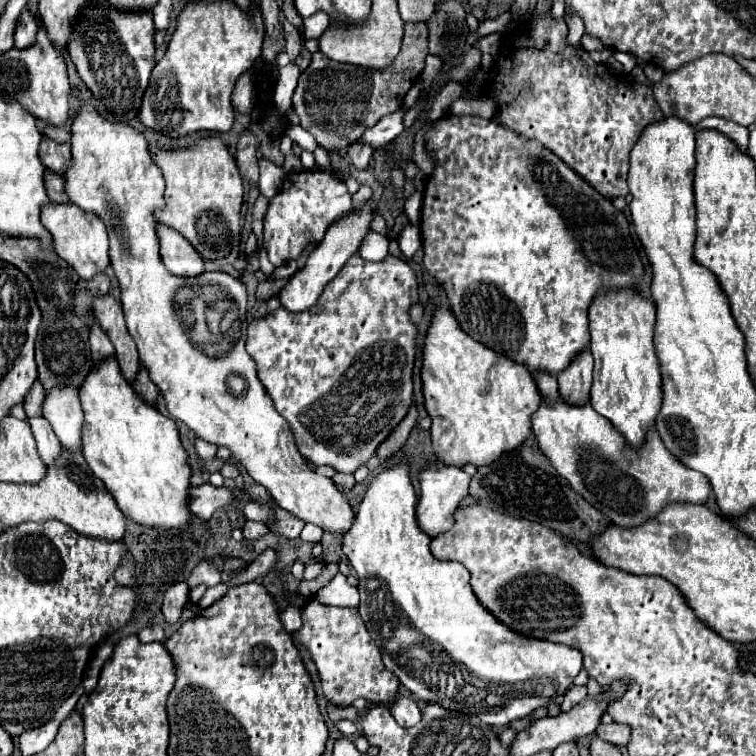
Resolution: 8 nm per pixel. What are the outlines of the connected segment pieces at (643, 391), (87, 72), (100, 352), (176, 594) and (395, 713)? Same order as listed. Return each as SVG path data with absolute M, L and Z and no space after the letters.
M630 287L630 291L602 291L602 295L598 295L598 299L594 299L590 305L590 351L594 355L594 385L590 391L590 405L594 411L604 415L632 447L640 447L644 443L646 431L654 425L662 405L662 375L652 343L654 323L654 303L642 297L640 291L634 291L634 287Z
M86 1L82 3L82 15L78 17L76 27L68 39L68 55L72 57L80 79L92 91L94 99L118 121L136 125L140 113L140 101L148 87L150 73L154 69L154 23L150 11L114 11L106 1Z
M94 323L94 327L90 327L90 349L92 349L94 361L114 355L114 345L110 343L108 335L102 331L102 327L98 323Z
M176 583L174 587L170 587L170 591L166 591L164 595L164 605L162 605L162 613L166 617L168 623L176 623L184 611L188 603L188 585Z
M398 695L392 703L390 703L390 711L392 717L402 725L402 727L414 727L416 723L420 723L420 707L412 697L402 697Z

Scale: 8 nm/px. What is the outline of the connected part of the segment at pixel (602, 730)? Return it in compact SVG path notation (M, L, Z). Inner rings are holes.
M610 723L610 725L600 725L596 729L596 735L612 745L618 745L618 747L624 747L628 741L630 741L630 727L628 725L622 725L622 723Z

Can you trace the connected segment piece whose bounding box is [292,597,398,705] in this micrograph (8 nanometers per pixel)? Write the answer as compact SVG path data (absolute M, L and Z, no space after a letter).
M312 597L302 609L302 619L302 629L292 637L312 653L312 659L320 671L324 695L330 703L348 705L356 697L364 697L370 703L390 703L398 695L398 679L394 673L384 669L380 649L362 623L358 609L326 607Z

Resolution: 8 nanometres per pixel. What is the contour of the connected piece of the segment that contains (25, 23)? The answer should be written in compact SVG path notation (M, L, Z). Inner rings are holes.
M28 9L22 11L22 15L18 17L18 23L16 23L16 31L14 31L14 47L24 49L24 47L30 47L36 41L38 23L34 19L36 17Z

